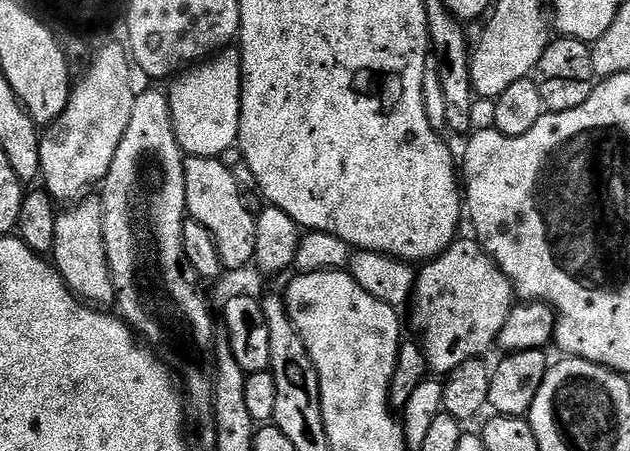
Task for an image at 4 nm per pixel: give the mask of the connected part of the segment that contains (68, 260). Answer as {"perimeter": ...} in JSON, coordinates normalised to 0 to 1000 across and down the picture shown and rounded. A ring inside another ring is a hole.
{"perimeter":[[[133,437],[108,470],[95,472],[87,488],[86,596],[95,616],[127,663],[140,661],[151,683],[181,681],[186,670],[176,596],[170,583],[167,532],[163,530],[163,452],[156,437]]]}

